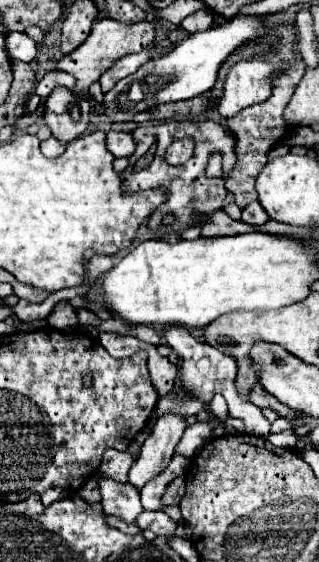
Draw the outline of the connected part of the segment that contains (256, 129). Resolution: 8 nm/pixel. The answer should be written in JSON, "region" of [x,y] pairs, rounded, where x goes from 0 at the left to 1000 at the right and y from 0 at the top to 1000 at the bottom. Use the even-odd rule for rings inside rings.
{"region":[[[897,123],[865,141],[846,176],[834,176],[828,183],[771,190],[746,205],[708,212],[708,222],[740,247],[740,283],[746,283],[734,301],[721,308],[708,308],[708,336],[734,343],[734,354],[759,372],[777,361],[790,361],[796,354],[809,354],[796,326],[803,326],[803,315],[821,304],[821,297],[840,290],[840,283],[834,283],[840,269],[859,262],[859,254],[903,244],[903,237],[909,237],[909,226],[897,226],[897,219],[884,215],[884,198],[890,198],[897,183],[909,180],[915,165],[922,165],[922,151],[940,144],[940,137],[947,137],[947,130],[915,130],[915,123]]]}

